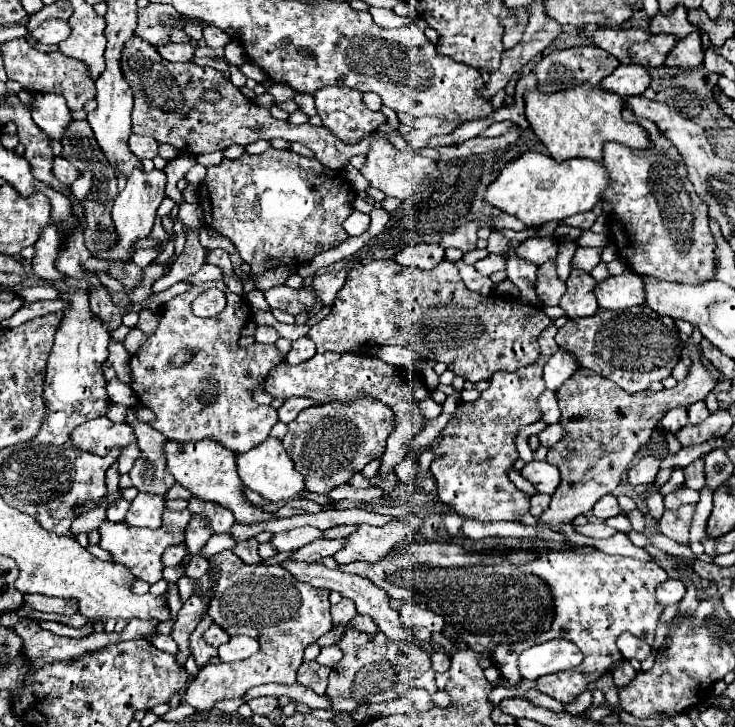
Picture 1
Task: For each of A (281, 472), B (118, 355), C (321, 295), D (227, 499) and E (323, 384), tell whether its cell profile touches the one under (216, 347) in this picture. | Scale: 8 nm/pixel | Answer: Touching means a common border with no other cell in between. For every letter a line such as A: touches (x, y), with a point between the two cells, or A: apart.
A: touches (252, 447)
B: touches (129, 370)
C: apart
D: touches (201, 440)
E: touches (271, 368)

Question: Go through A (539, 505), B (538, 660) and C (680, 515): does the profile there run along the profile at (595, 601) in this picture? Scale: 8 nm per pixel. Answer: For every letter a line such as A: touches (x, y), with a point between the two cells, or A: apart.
A: apart
B: touches (553, 672)
C: apart

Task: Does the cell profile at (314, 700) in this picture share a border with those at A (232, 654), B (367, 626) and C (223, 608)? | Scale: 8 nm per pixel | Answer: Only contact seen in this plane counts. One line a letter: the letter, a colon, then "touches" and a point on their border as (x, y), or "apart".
A: apart
B: apart
C: touches (268, 683)

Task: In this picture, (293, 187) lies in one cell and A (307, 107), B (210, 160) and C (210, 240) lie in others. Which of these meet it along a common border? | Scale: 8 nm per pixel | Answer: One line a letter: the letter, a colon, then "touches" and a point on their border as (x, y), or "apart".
A: apart
B: touches (217, 164)
C: touches (223, 236)

